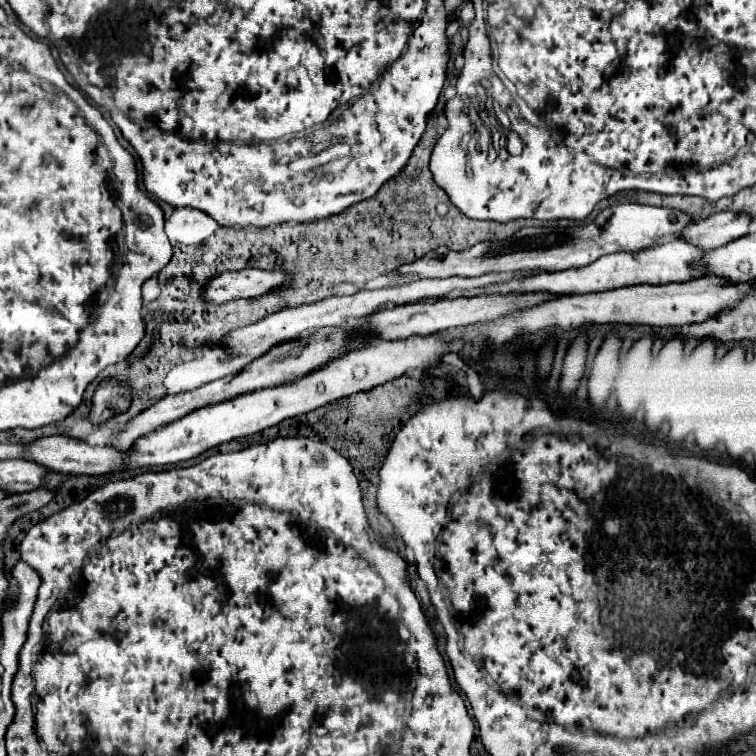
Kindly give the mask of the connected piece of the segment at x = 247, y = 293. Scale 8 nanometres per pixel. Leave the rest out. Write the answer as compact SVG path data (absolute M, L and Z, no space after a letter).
M261 269L223 271L207 281L203 289L203 301L221 305L235 299L259 297L269 293L273 287L283 285L287 279L289 275L283 271L261 271Z

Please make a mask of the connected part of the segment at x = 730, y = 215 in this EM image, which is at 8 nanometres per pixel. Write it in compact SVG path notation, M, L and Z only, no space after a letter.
M725 211L725 213L715 213L707 219L693 221L679 233L679 237L699 247L701 251L711 251L715 247L727 245L727 241L733 241L735 237L743 237L747 233L749 223L751 223L749 215Z

